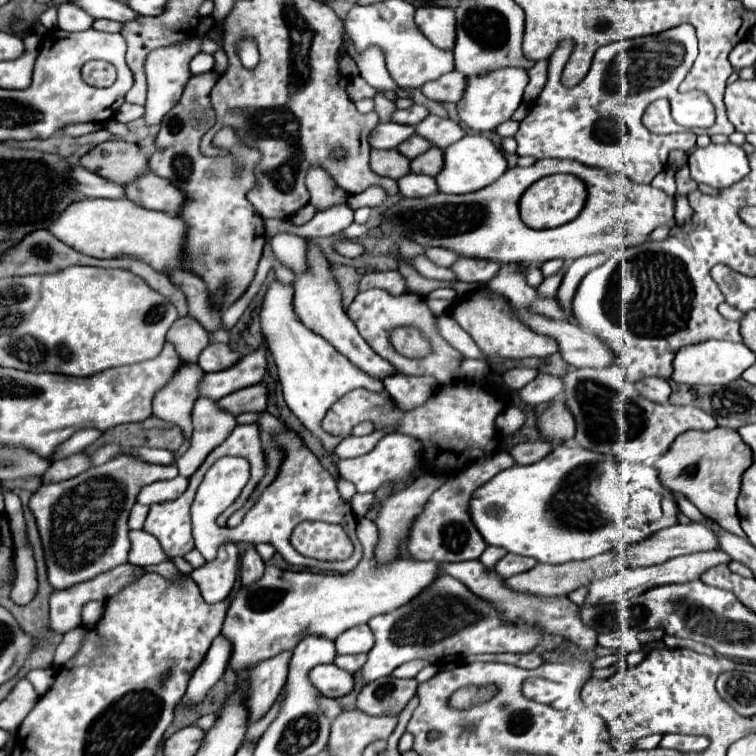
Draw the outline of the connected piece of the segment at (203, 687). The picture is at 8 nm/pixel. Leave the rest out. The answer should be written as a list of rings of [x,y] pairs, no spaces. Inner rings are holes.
[[[218,635],[212,641],[212,647],[208,649],[204,661],[194,671],[194,675],[192,675],[190,683],[188,683],[188,691],[186,691],[186,695],[182,699],[184,705],[196,705],[196,703],[200,703],[204,699],[208,689],[214,687],[214,683],[222,677],[230,655],[232,655],[232,641]]]

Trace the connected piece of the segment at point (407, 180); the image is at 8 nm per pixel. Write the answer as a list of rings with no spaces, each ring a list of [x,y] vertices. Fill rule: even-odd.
[[[408,173],[398,179],[398,189],[400,195],[404,197],[426,197],[438,191],[434,177],[430,175],[420,175],[420,173]]]

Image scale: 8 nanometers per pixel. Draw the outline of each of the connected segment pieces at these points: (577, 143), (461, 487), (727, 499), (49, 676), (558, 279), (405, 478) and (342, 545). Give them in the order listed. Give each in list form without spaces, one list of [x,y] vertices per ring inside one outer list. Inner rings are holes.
[[[678,25],[674,29],[662,31],[652,37],[640,37],[640,39],[628,39],[628,41],[616,41],[600,47],[594,55],[592,67],[588,75],[578,83],[576,87],[568,89],[561,82],[561,75],[571,54],[574,43],[565,40],[560,43],[556,51],[550,55],[550,67],[548,67],[548,83],[536,103],[532,105],[526,119],[520,123],[518,133],[514,135],[518,141],[518,155],[540,159],[574,159],[586,167],[598,167],[608,173],[622,173],[630,181],[638,185],[650,185],[652,179],[664,169],[668,153],[672,149],[690,151],[696,147],[696,135],[694,133],[676,133],[676,135],[656,135],[650,133],[642,125],[642,113],[650,105],[650,101],[660,99],[662,95],[668,95],[668,91],[678,91],[678,85],[684,81],[686,73],[690,71],[696,55],[698,55],[698,43],[696,33],[692,25]]]
[[[502,451],[492,457],[484,457],[474,461],[472,465],[464,467],[460,473],[454,473],[448,477],[448,481],[432,493],[428,499],[424,511],[412,521],[408,539],[406,539],[406,551],[420,561],[438,561],[438,563],[452,563],[452,561],[468,561],[468,559],[478,559],[482,551],[486,549],[486,541],[476,533],[476,527],[472,525],[468,517],[468,501],[474,489],[490,481],[496,473],[512,467],[514,461],[510,453]],[[470,553],[470,555],[462,555]]]
[[[716,427],[704,433],[680,433],[670,449],[654,461],[654,467],[660,473],[660,481],[666,489],[684,495],[706,517],[718,521],[718,525],[742,538],[747,536],[740,526],[736,501],[740,491],[740,473],[744,473],[748,465],[752,465],[750,447],[740,439],[736,431],[724,427]]]
[[[48,667],[48,669],[32,669],[32,671],[28,671],[26,679],[36,687],[36,691],[40,695],[44,695],[50,689],[50,685],[52,685],[54,675],[56,675],[56,671],[52,667]]]
[[[560,271],[560,273],[556,273],[556,275],[548,277],[548,279],[544,279],[542,285],[538,287],[538,293],[544,295],[544,297],[556,295],[556,293],[558,293],[558,287],[560,287],[560,283],[562,283],[562,277],[564,277],[564,271]]]
[[[390,433],[382,437],[370,453],[354,457],[354,459],[340,459],[338,471],[340,471],[340,477],[356,485],[358,493],[368,493],[368,491],[374,493],[386,483],[392,487],[392,493],[398,493],[414,481],[414,469],[416,469],[418,457],[420,457],[420,443],[416,439],[408,435],[400,435],[400,433]]]
[[[304,521],[292,533],[292,547],[322,561],[342,561],[352,555],[352,543],[340,525]]]

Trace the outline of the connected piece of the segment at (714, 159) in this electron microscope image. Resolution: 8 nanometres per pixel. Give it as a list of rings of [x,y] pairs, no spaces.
[[[708,145],[698,148],[688,156],[690,177],[696,183],[710,185],[714,189],[728,187],[740,181],[748,173],[748,159],[742,147],[726,145]]]

